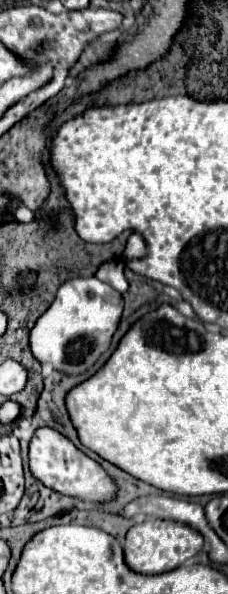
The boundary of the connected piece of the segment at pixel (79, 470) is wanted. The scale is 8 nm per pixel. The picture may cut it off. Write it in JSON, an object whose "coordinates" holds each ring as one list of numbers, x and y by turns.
{"coordinates":[[52,427,36,429,36,433,28,445,28,465,30,465,30,473,42,485,46,485,48,489,58,491,62,495,78,497,82,501,92,501,92,503,108,503,108,501,116,499,118,485,106,473,106,469,98,461,90,459,86,453,76,449,76,445,66,435,62,435,60,431,52,429]]}

